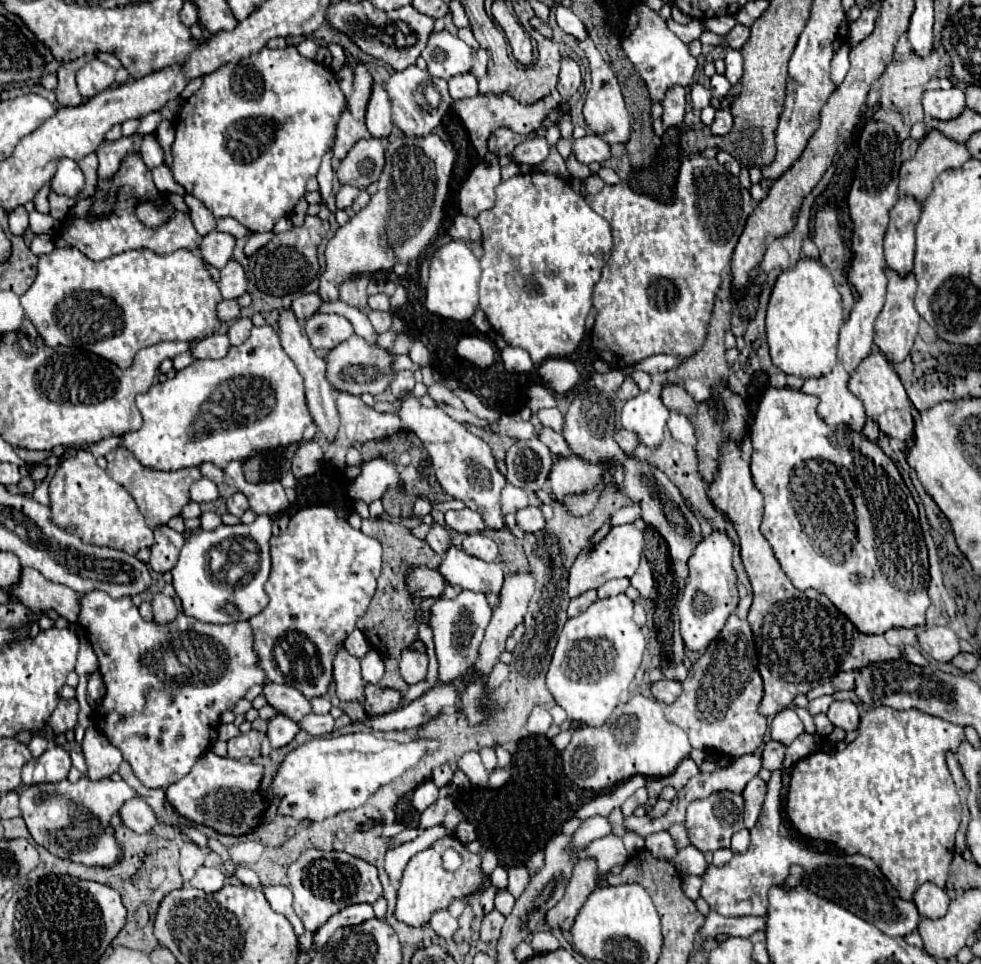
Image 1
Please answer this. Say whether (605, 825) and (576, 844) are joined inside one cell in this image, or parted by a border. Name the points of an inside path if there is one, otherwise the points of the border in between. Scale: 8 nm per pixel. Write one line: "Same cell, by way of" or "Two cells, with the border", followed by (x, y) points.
Same cell, by way of (590, 832)

